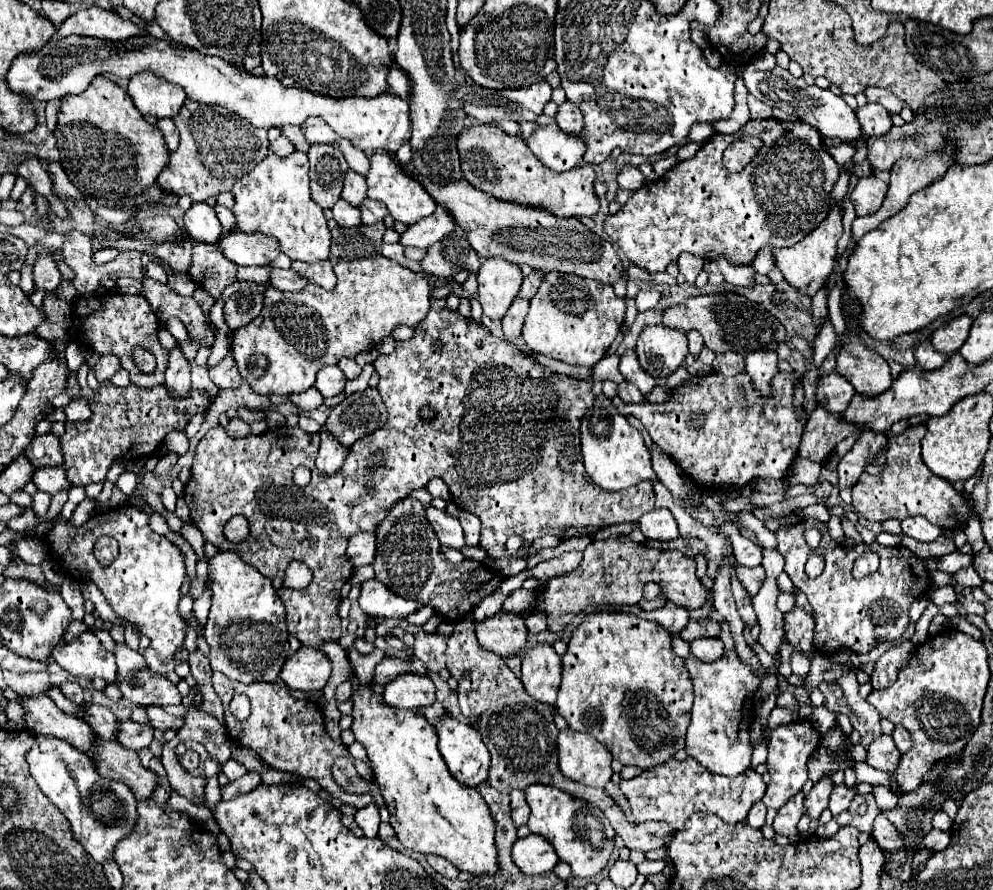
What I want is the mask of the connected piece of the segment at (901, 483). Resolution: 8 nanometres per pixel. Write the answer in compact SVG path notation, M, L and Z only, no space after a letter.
M917 424L907 428L903 434L893 436L887 446L887 466L879 476L863 474L859 482L853 486L853 508L863 514L869 522L885 522L889 518L897 518L899 522L911 516L925 516L929 522L957 532L963 528L963 520L969 516L977 518L973 502L965 498L961 492L955 492L953 486L935 476L921 460L919 442L925 436L925 424Z

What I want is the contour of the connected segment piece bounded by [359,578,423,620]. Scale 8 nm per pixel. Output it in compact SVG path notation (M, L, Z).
M375 578L361 586L359 606L369 616L381 616L381 618L393 618L393 620L407 618L409 614L423 608L423 604L415 600L405 600L401 596L395 596L391 590L387 590L387 586L383 586Z

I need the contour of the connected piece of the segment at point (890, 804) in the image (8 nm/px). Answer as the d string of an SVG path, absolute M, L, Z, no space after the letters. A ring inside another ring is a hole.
M873 786L873 796L877 800L877 806L883 810L891 810L897 804L897 796L887 786Z

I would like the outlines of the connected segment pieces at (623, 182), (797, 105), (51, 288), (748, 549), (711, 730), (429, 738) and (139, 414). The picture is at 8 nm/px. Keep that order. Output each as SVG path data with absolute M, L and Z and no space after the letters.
M625 168L625 170L619 174L617 182L619 182L621 188L639 190L639 188L645 184L645 176L643 176L637 168Z
M747 66L743 70L743 82L745 82L749 94L753 94L757 100L761 100L767 106L777 106L777 108L785 110L787 114L797 116L801 122L817 128L821 132L821 136L825 136L825 138L837 138L841 142L853 142L853 144L863 140L863 132L861 132L861 124L857 122L857 116L845 104L845 100L835 96L831 90L823 90L815 84L807 86L803 78L793 78L787 70L783 70L779 66L775 66L773 70L767 70L767 72Z
M39 258L33 268L33 282L35 292L29 296L29 300L35 306L41 306L41 300L45 298L45 292L55 292L61 284L61 272L57 270L57 264L53 258Z
M731 522L723 524L721 530L725 534L731 536L731 542L733 542L733 554L735 554L735 560L739 566L745 566L745 568L753 568L753 566L759 566L761 564L761 550L759 546L755 546L753 542L749 542L747 538L743 538L739 534L739 528Z
M727 650L715 662L699 662L697 658L685 660L687 672L695 686L693 718L687 730L687 754L703 764L707 770L723 776L743 774L751 764L751 724L755 720L753 696L761 684L759 670L741 662L735 650Z
M353 646L347 650L347 658L353 666L353 676L357 680L355 688L351 690L351 702L353 702L353 734L359 744L367 750L371 768L375 772L377 784L381 788L385 806L389 808L391 814L391 826L395 830L395 836L399 842L421 854L435 854L443 856L451 864L455 864L461 872L467 874L495 874L497 868L497 848L493 842L495 836L495 822L491 818L491 812L487 804L483 802L483 796L479 794L477 788L469 788L461 782L457 782L451 772L447 770L447 764L443 762L441 752L437 750L437 730L431 728L427 718L423 718L417 712L411 710L401 710L401 708L391 708L389 704L383 702L381 694L375 694L371 690L373 684L373 674L375 666L383 660L385 652L375 648L371 654L359 654Z
M103 382L99 392L93 394L93 418L89 422L65 424L65 436L61 436L63 466L67 482L87 486L91 482L105 482L105 474L113 462L135 462L157 454L165 436L171 430L183 430L189 418L207 408L207 394L191 390L189 398L171 398L165 386L151 390L139 386L117 388L111 382Z

